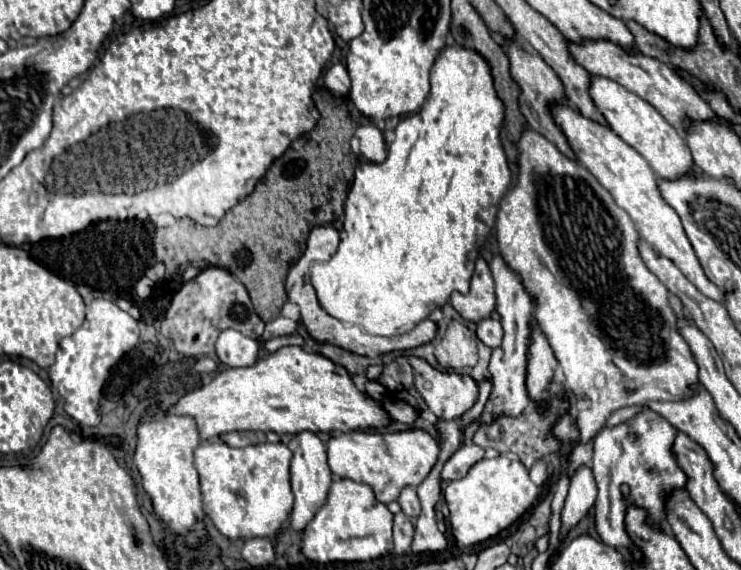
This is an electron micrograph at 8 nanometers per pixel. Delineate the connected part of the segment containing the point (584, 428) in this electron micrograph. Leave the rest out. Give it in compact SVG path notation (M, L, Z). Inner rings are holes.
M526 128L520 142L518 142L518 152L520 152L518 154L518 162L520 162L518 182L500 202L500 210L498 210L498 218L496 218L498 246L500 246L500 254L510 264L510 268L514 268L516 272L520 272L520 276L524 276L524 284L526 284L530 296L534 298L534 318L536 318L540 330L544 332L544 336L548 338L548 344L550 344L554 356L564 370L566 388L572 392L574 406L578 410L576 422L578 422L578 430L580 430L580 444L590 442L596 436L596 432L606 424L610 414L616 412L618 408L644 406L650 400L670 402L670 400L684 400L684 398L694 396L694 390L690 386L698 384L698 364L696 364L696 360L690 352L690 346L686 344L686 340L678 332L678 326L676 326L678 318L668 304L668 288L646 268L646 264L640 258L640 250L638 250L640 234L638 234L636 224L630 220L630 216L620 206L616 206L610 192L586 168L582 168L578 162L566 158L542 134Z

